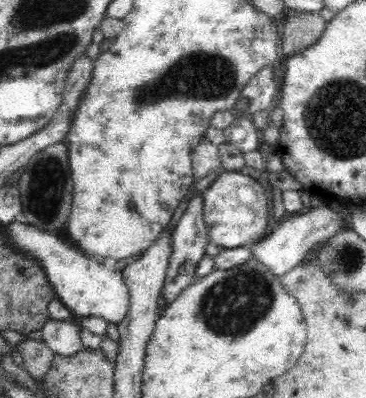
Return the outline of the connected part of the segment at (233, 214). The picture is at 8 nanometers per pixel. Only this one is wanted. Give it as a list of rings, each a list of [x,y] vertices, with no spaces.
[[[223,172],[203,194],[203,212],[211,242],[223,246],[223,250],[243,248],[247,242],[257,244],[269,232],[269,204],[265,190],[257,180],[243,172]]]

